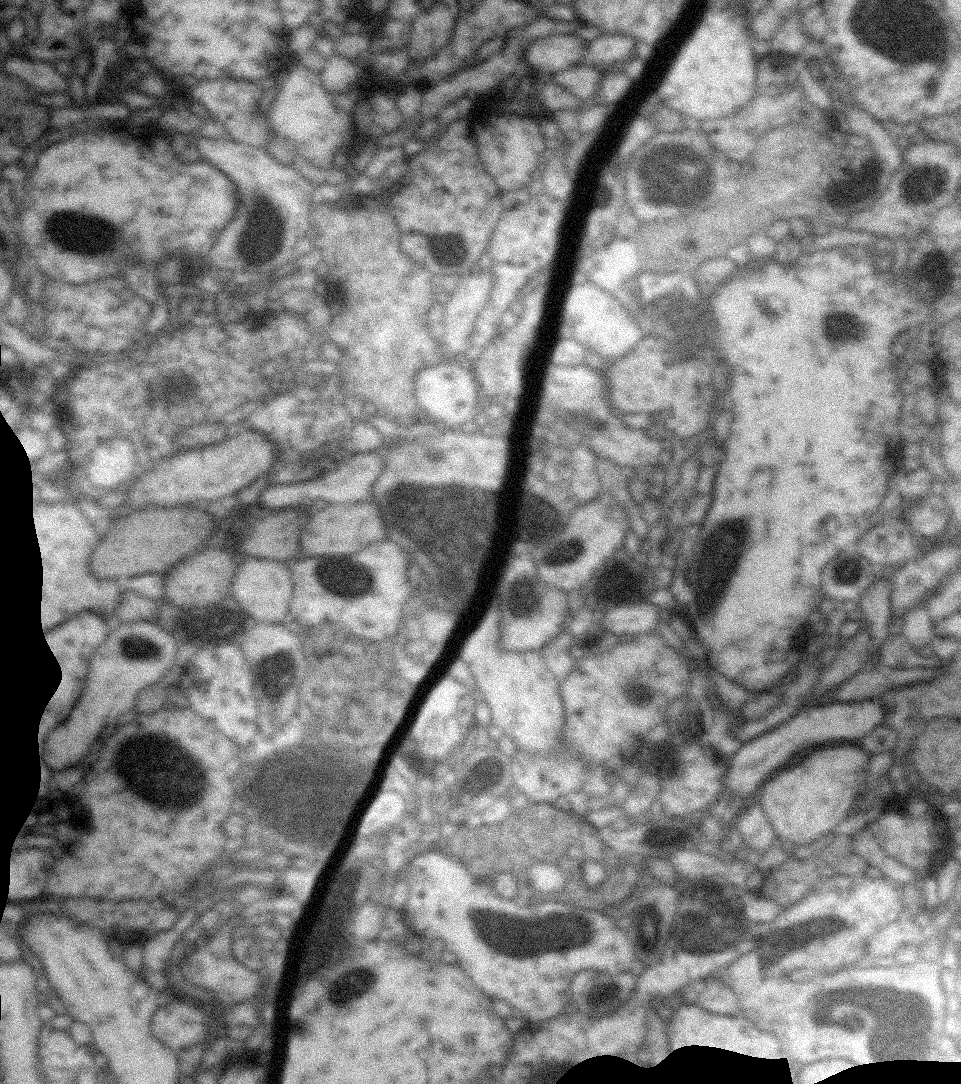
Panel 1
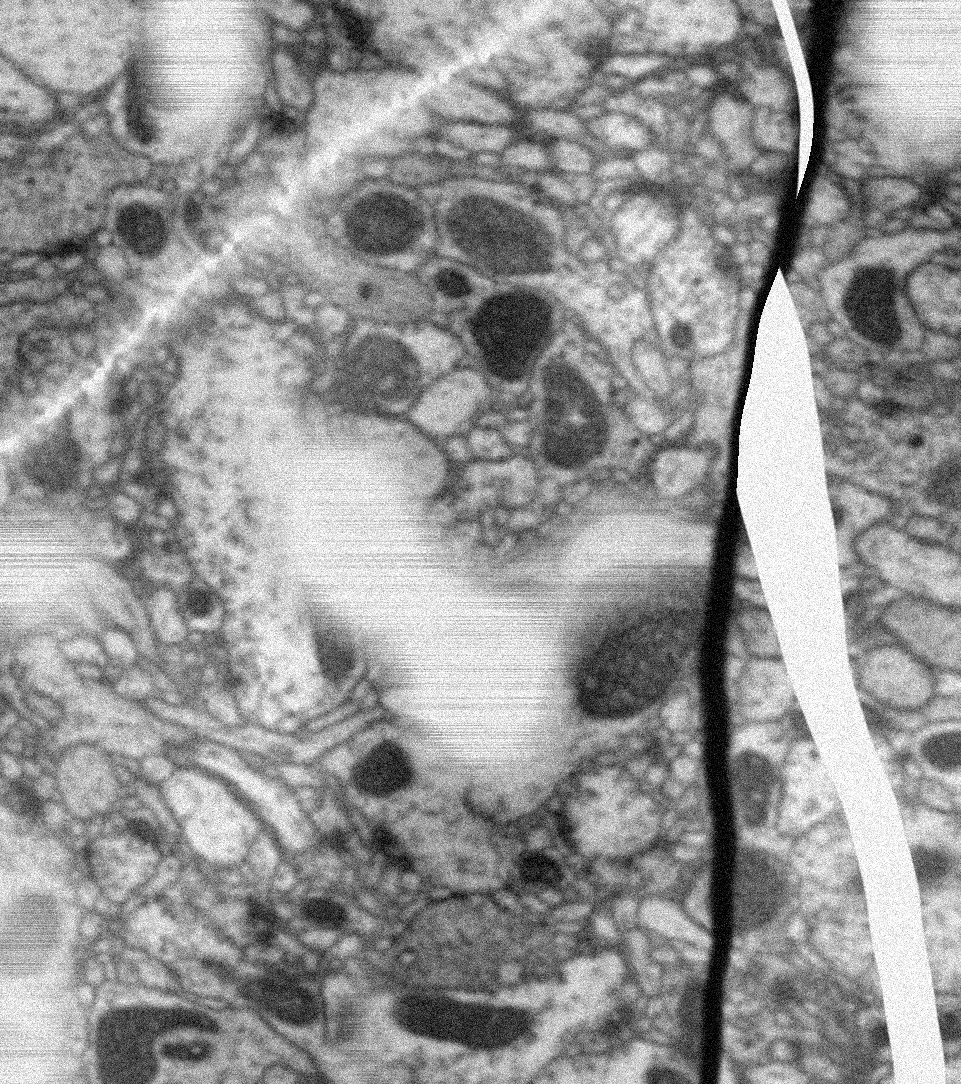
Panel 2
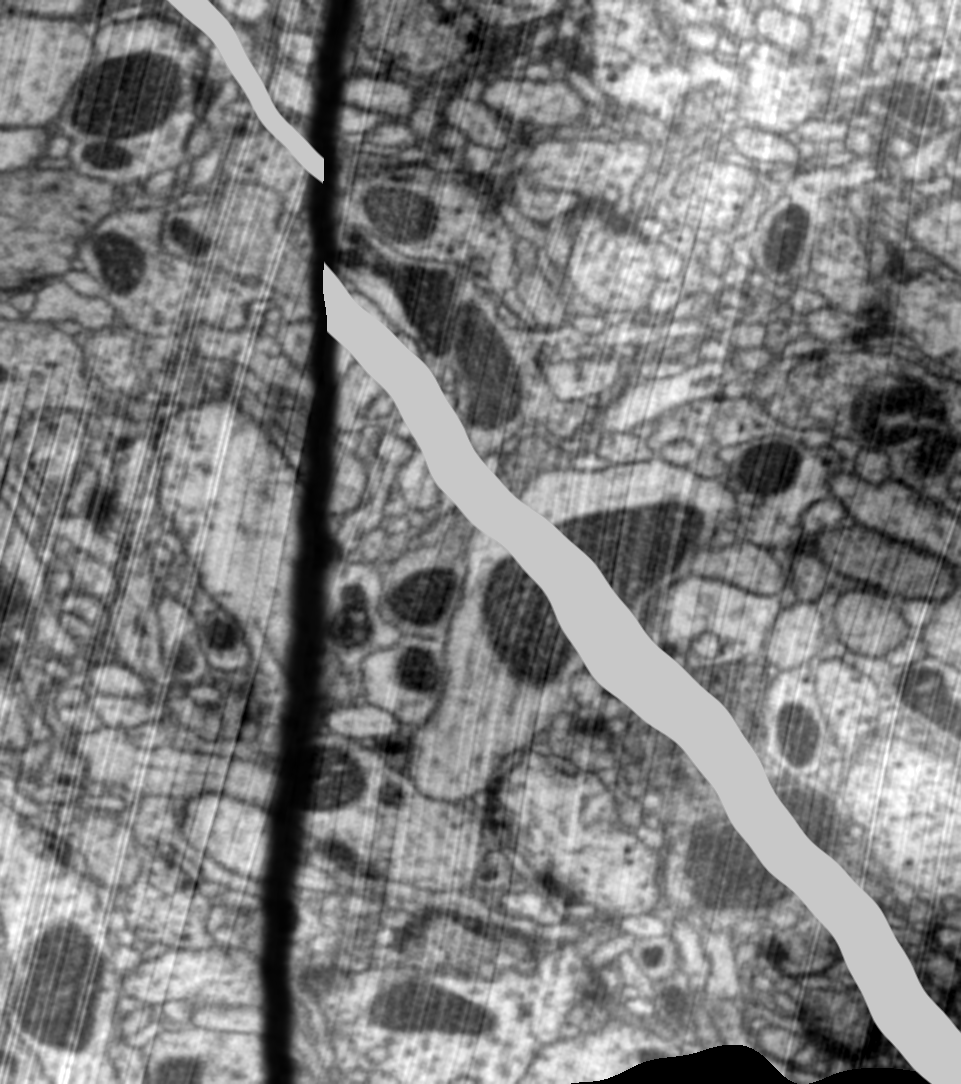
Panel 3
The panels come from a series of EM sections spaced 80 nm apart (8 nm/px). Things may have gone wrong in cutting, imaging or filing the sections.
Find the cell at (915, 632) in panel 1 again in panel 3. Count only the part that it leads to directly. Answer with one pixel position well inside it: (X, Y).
(118, 681)

